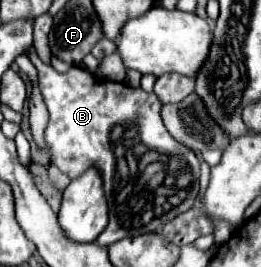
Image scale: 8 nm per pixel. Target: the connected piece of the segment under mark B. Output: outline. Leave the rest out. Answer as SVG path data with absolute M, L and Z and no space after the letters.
M32 47L30 51L26 51L26 55L38 69L38 87L50 111L50 121L44 133L50 151L50 163L56 165L62 173L66 173L70 179L80 177L90 167L96 167L100 171L110 209L110 221L108 227L96 239L98 245L108 247L124 237L156 233L166 223L176 219L180 213L186 213L188 209L194 207L198 197L200 163L192 149L178 143L166 131L160 117L162 103L154 93L128 87L126 83L96 79L90 71L80 67L72 67L68 73L58 73L50 65L44 65Z

